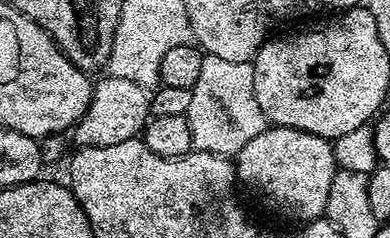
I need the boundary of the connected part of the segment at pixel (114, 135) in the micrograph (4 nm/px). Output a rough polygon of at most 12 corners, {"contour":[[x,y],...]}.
{"contour":[[106,74],[72,128],[78,148],[136,139],[150,92]]}

